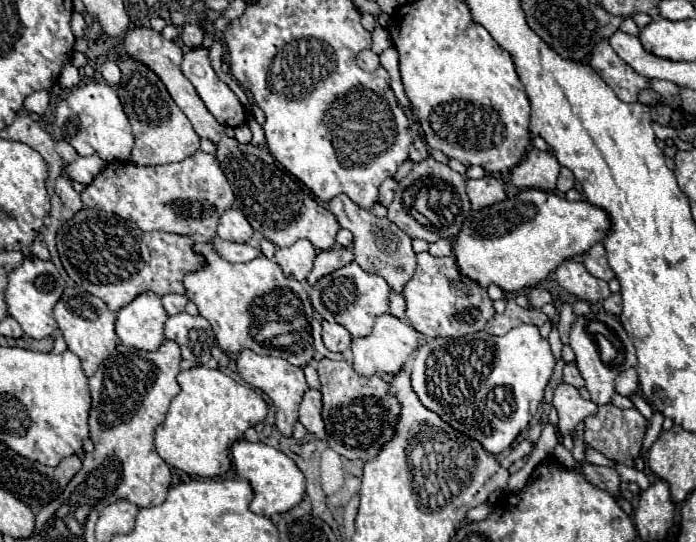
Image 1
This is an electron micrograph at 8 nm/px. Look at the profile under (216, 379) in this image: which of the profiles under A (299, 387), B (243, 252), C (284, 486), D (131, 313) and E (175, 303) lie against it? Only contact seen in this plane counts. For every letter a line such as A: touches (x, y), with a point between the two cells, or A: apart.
A: touches (254, 388)
B: apart
C: touches (230, 449)
D: apart
E: apart

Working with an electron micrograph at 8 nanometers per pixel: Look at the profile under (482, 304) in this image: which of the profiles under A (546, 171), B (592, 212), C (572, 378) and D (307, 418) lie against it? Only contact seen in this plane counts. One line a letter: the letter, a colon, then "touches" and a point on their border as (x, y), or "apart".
A: apart
B: touches (466, 276)
C: apart
D: apart

